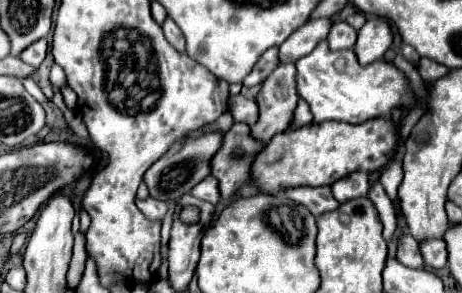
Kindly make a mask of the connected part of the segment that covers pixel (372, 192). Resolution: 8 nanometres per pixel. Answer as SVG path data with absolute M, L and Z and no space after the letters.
M375 181L375 183L371 185L371 189L369 189L369 195L367 195L367 197L373 201L373 205L375 205L375 207L377 207L377 211L379 211L379 217L381 217L383 227L385 227L383 237L385 237L387 241L391 241L391 239L393 239L393 235L395 235L395 231L397 231L397 219L395 219L393 203L391 203L389 195L385 193L385 189L383 189L381 181Z

